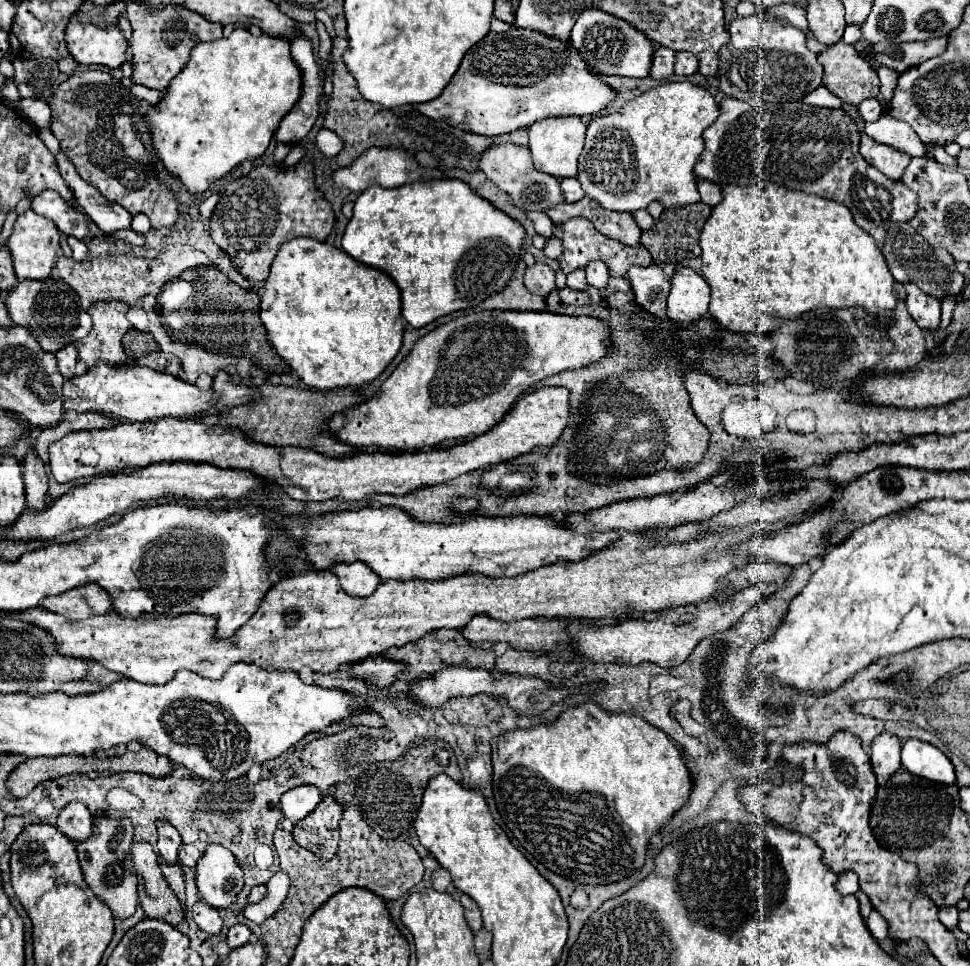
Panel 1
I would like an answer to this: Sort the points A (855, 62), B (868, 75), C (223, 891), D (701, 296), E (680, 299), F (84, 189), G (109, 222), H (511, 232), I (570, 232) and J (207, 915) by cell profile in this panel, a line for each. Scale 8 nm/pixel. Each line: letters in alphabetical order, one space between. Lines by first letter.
A B
C
D E
F G
H
I
J

